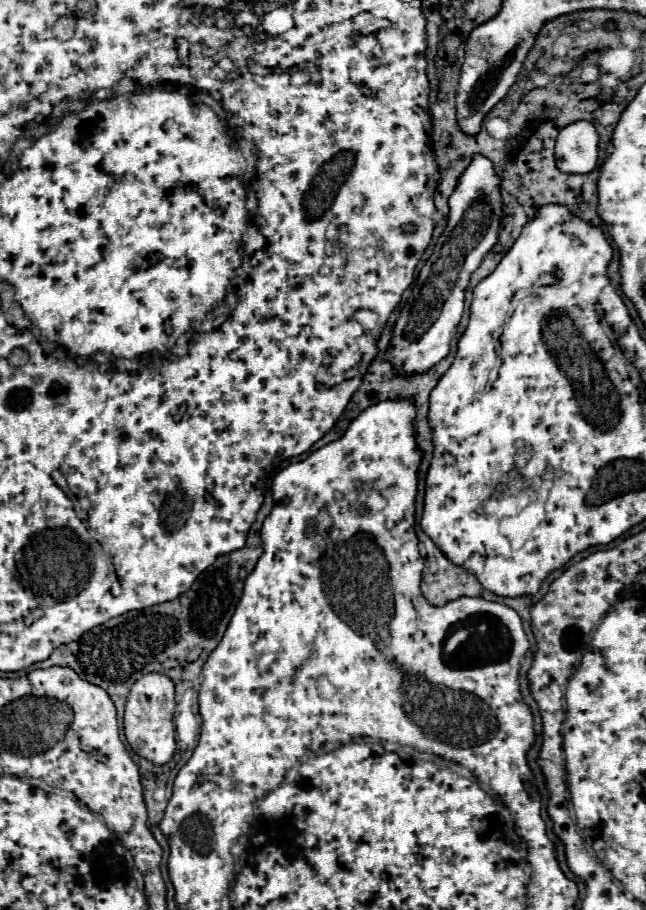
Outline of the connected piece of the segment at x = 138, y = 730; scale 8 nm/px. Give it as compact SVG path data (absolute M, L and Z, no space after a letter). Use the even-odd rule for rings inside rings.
M148 673L140 681L134 683L134 687L130 689L128 701L126 701L124 733L136 755L148 759L154 765L166 765L174 757L174 751L176 751L174 721L172 721L174 711L176 711L174 685L166 675ZM156 679L160 683L156 683Z

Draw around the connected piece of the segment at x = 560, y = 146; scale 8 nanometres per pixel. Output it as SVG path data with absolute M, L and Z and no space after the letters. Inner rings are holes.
M578 121L564 127L556 139L556 165L566 173L590 173L598 161L598 133L592 123Z

